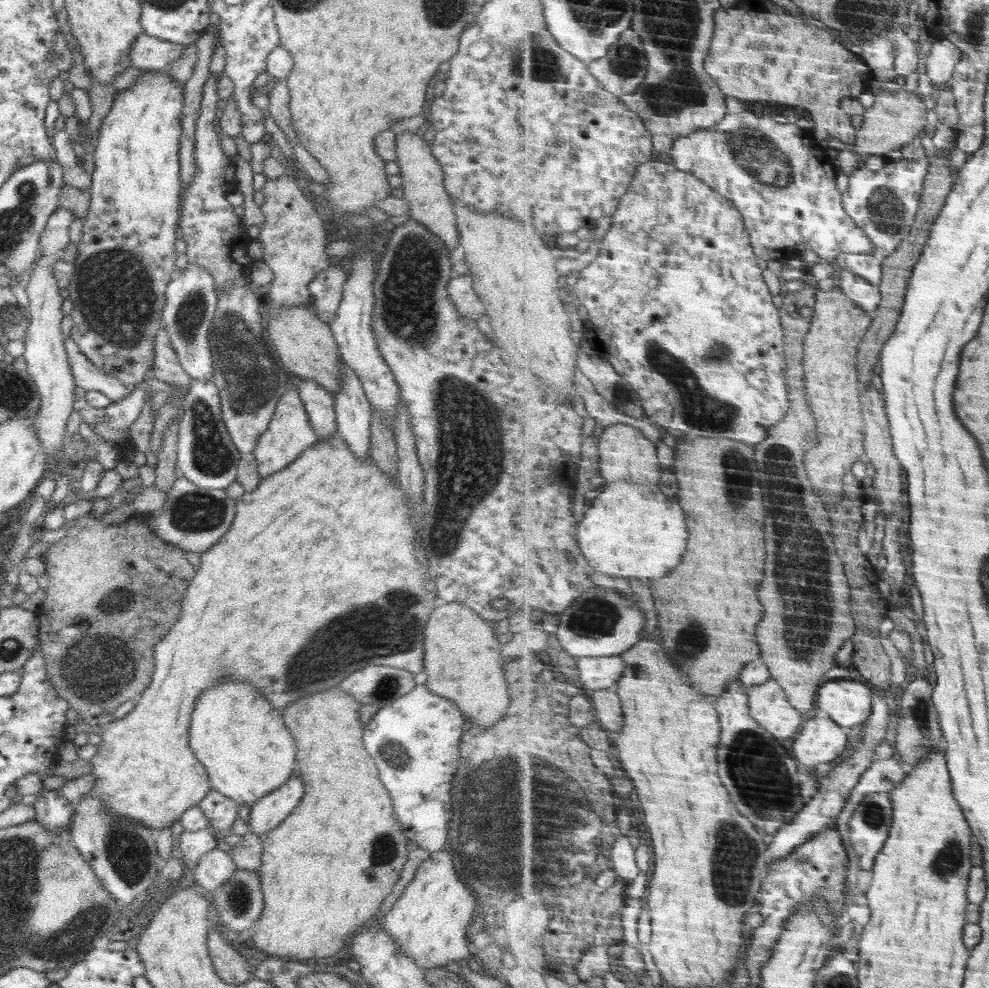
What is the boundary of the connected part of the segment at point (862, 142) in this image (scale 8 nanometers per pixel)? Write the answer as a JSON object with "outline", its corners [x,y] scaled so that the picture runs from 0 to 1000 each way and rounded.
{"outline":[[[912,89],[906,94],[892,92],[886,96],[884,106],[875,112],[874,124],[865,146],[865,154],[869,160],[875,163],[880,156],[896,159],[900,154],[914,150],[935,134],[938,126],[938,107],[928,98],[929,94]]]}

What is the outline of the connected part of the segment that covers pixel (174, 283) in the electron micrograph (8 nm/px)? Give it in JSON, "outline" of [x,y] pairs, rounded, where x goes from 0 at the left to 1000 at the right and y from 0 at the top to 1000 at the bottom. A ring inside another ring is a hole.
{"outline":[[[190,266],[183,274],[178,273],[169,287],[167,309],[164,313],[164,330],[170,337],[174,352],[178,355],[184,372],[198,385],[215,385],[216,368],[213,363],[211,330],[217,321],[220,299],[215,279],[203,269]]]}

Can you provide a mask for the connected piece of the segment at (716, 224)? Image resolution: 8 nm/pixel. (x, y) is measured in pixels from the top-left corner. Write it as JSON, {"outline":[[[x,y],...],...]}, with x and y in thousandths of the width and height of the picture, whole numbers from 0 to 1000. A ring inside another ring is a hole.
{"outline":[[[663,159],[657,164],[646,168],[646,173],[643,175],[635,197],[630,199],[626,213],[623,214],[623,217],[619,220],[618,231],[609,242],[609,246],[607,246],[607,255],[604,262],[599,264],[585,278],[581,294],[584,302],[582,307],[590,309],[596,316],[595,323],[590,326],[594,341],[593,346],[599,348],[603,352],[604,358],[610,363],[616,364],[626,374],[627,379],[631,380],[631,383],[639,389],[639,393],[641,393],[646,401],[649,402],[650,411],[653,417],[655,417],[655,424],[670,431],[672,434],[684,434],[686,437],[691,437],[698,443],[712,442],[749,445],[750,447],[764,451],[765,449],[771,448],[772,445],[777,443],[781,433],[783,433],[785,429],[793,427],[795,421],[797,421],[797,417],[801,415],[800,398],[799,394],[797,394],[796,383],[794,383],[794,377],[797,372],[796,352],[794,349],[795,339],[793,336],[790,314],[787,314],[787,310],[785,310],[785,305],[787,303],[779,297],[779,291],[777,290],[777,287],[775,287],[775,283],[772,283],[772,273],[766,269],[767,259],[764,259],[763,251],[760,249],[759,235],[756,233],[753,219],[742,203],[724,193],[723,190],[720,190],[707,178],[702,178],[700,175],[692,174],[690,171],[687,171],[681,164],[673,165],[667,163],[667,161]]]}

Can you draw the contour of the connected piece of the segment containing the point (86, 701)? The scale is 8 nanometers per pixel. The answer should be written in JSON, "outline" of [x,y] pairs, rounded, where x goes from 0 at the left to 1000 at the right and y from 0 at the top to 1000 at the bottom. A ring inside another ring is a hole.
{"outline":[[[156,518],[140,520],[131,523],[127,528],[123,528],[119,532],[104,530],[99,525],[97,525],[97,528],[83,529],[77,525],[69,531],[70,534],[67,534],[67,543],[65,545],[60,549],[46,553],[47,565],[44,567],[48,570],[49,593],[46,595],[47,607],[36,617],[39,630],[39,654],[46,668],[44,676],[47,677],[50,690],[53,691],[53,696],[57,697],[58,703],[67,709],[71,717],[75,718],[87,733],[94,736],[105,736],[113,731],[116,719],[121,713],[141,706],[142,702],[150,696],[150,693],[153,691],[153,684],[156,681],[156,657],[158,656],[158,651],[169,642],[173,634],[182,626],[184,606],[188,601],[188,596],[194,584],[197,582],[196,574],[188,566],[187,558],[166,549],[152,538],[149,526],[154,521],[156,521]],[[71,603],[75,603],[77,609],[71,609]]]}

